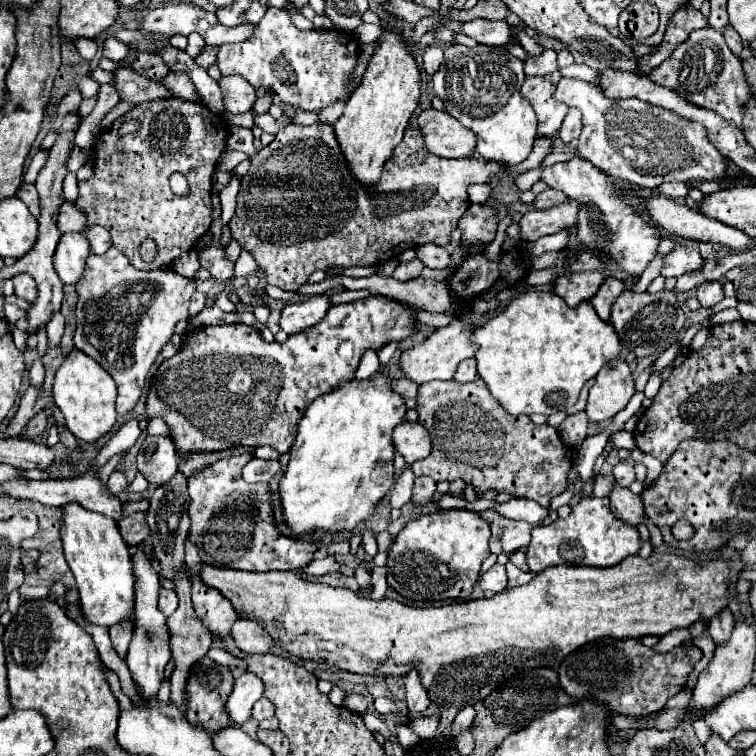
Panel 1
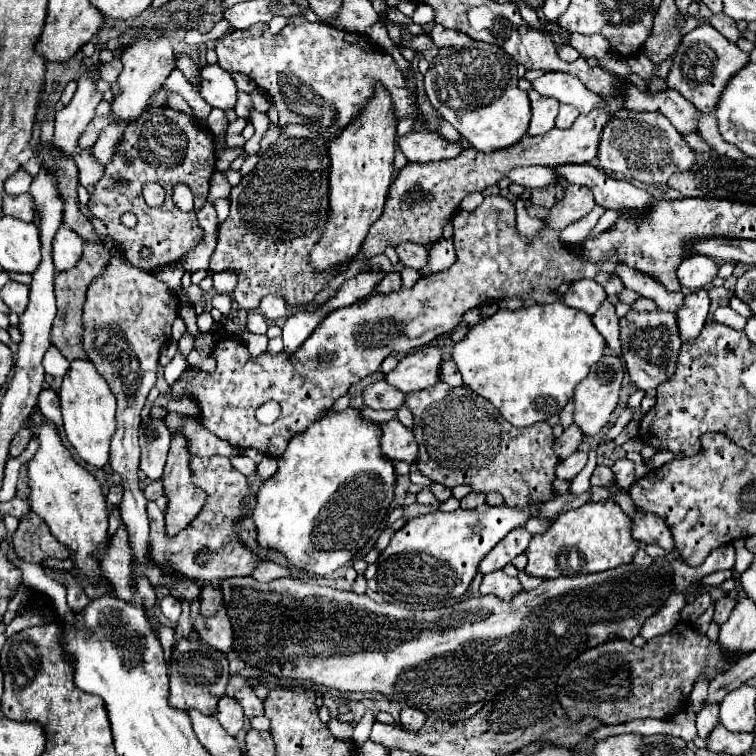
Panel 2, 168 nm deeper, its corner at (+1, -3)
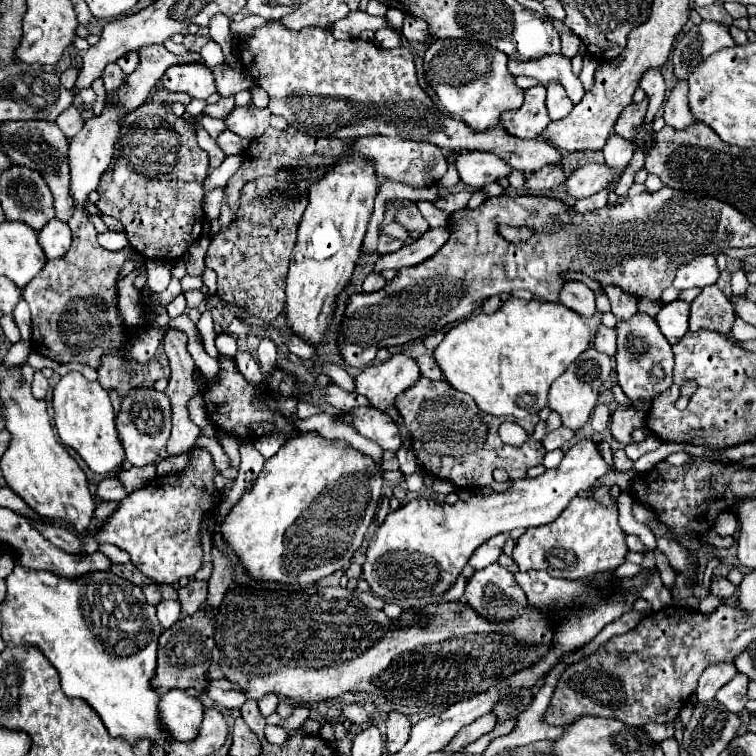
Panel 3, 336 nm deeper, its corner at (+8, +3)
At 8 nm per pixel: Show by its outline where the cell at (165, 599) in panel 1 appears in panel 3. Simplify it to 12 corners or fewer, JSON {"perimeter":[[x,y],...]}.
{"perimeter":[[161,601],[157,617],[165,629],[179,619],[179,601]]}

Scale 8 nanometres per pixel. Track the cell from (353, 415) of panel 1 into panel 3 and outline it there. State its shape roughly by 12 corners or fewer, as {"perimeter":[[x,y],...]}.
{"perimeter":[[315,431],[265,461],[221,533],[255,579],[351,563],[373,457]]}

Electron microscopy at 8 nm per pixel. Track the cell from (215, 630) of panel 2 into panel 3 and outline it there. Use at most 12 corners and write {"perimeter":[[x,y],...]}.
{"perimeter":[[191,579],[177,593],[181,619],[207,603],[207,581]]}

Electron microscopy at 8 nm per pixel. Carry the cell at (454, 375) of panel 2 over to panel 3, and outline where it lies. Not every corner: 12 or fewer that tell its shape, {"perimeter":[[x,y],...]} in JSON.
{"perimeter":[[421,355],[417,361],[423,377],[443,379],[443,371],[431,355]]}

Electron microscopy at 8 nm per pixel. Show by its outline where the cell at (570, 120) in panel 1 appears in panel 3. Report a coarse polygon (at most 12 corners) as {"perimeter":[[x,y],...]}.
{"perimeter":[[547,85],[553,121],[571,113],[573,103],[561,85]]}

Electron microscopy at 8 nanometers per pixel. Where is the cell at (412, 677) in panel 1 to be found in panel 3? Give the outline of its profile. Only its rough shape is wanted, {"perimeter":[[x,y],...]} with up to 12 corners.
{"perimeter":[[391,711],[385,733],[387,751],[397,753],[407,743],[411,719]]}

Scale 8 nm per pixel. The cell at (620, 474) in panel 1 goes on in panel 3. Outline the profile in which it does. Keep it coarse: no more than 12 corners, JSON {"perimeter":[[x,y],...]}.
{"perimeter":[[623,449],[613,451],[613,465],[617,471],[633,469],[633,461]]}

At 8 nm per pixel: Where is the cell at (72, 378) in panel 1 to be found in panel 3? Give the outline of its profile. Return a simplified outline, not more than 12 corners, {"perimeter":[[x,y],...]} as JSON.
{"perimeter":[[79,371],[53,391],[61,443],[93,473],[123,463],[109,393]]}

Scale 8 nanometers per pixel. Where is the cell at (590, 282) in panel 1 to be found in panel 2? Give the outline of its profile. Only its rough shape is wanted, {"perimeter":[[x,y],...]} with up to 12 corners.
{"perimeter":[[594,279],[574,281],[564,295],[568,307],[590,317],[606,299]]}

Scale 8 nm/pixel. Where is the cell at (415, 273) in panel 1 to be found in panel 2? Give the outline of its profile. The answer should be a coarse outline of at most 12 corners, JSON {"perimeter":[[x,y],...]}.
{"perimeter":[[388,273],[376,293],[392,293],[402,287],[400,273]]}

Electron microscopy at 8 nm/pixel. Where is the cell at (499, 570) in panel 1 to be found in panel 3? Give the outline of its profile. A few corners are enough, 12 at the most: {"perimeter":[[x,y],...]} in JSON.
{"perimeter":[[493,563],[475,571],[467,603],[489,621],[527,605],[511,571]]}

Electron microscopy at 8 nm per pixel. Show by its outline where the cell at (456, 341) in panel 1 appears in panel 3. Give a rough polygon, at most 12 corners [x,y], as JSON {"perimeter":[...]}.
{"perimeter":[[397,353],[355,379],[357,393],[385,411],[421,377],[413,357]]}

